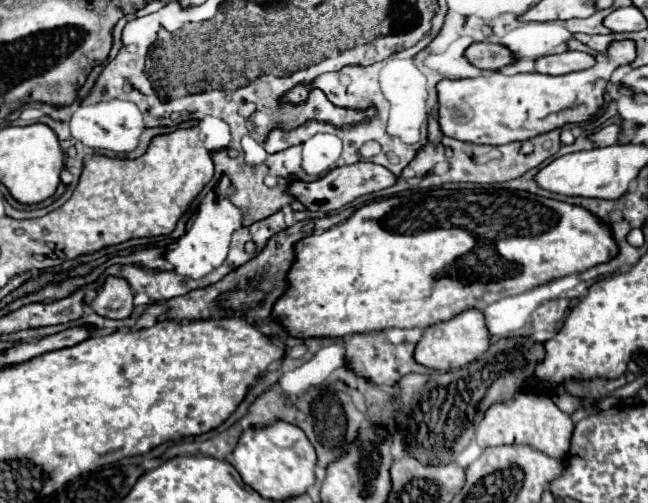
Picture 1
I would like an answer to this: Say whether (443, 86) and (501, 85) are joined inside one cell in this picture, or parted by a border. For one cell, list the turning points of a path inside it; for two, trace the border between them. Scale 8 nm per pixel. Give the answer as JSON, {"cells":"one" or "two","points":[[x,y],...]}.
{"cells":"one","points":[[472,89]]}

